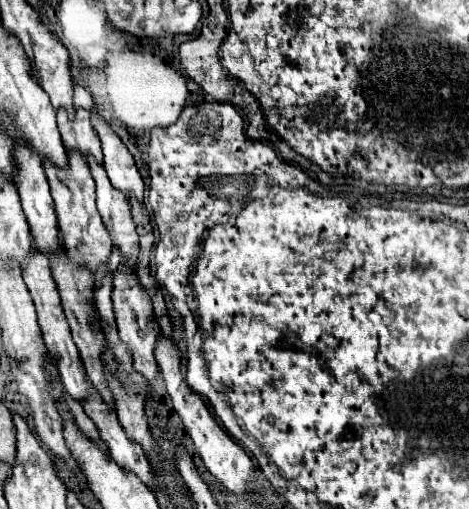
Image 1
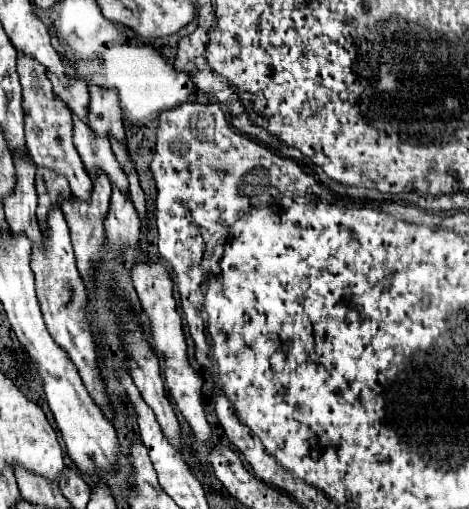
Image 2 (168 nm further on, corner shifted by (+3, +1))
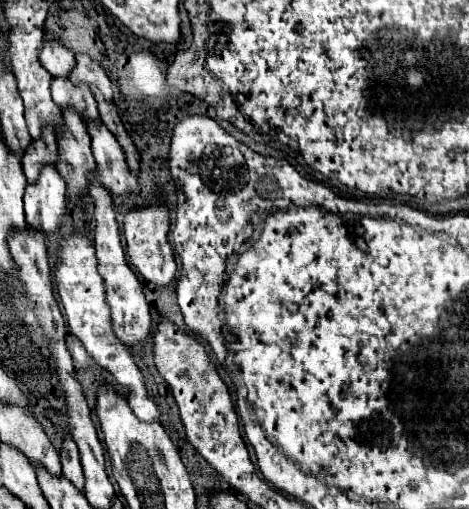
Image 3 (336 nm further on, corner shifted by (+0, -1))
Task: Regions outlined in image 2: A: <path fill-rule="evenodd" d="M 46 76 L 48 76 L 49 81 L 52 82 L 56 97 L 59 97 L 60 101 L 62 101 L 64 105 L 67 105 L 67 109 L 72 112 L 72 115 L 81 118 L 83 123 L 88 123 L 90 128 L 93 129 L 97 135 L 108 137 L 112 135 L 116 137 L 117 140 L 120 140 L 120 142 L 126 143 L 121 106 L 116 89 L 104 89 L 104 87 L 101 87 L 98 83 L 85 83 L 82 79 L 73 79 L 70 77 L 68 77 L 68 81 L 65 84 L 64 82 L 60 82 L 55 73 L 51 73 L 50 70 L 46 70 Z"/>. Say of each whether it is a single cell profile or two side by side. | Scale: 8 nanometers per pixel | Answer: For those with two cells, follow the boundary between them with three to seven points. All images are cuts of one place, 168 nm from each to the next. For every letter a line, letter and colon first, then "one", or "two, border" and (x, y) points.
A: two, border (88, 83), (87, 91), (89, 96), (86, 114), (88, 122)

